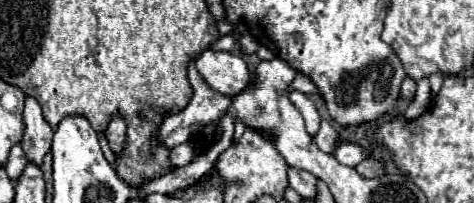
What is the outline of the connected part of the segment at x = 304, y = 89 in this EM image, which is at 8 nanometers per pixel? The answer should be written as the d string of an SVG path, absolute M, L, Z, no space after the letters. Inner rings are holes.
M296 73L294 81L288 85L288 91L300 91L300 93L306 93L306 95L316 95L318 93L318 87L312 83L310 77L306 77L304 73Z

